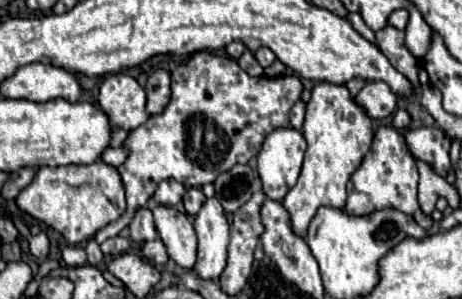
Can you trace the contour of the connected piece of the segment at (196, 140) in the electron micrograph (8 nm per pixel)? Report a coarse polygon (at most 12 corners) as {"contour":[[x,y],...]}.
{"contour":[[195,52],[119,166],[129,226],[161,180],[201,188],[289,126],[297,76]]}

